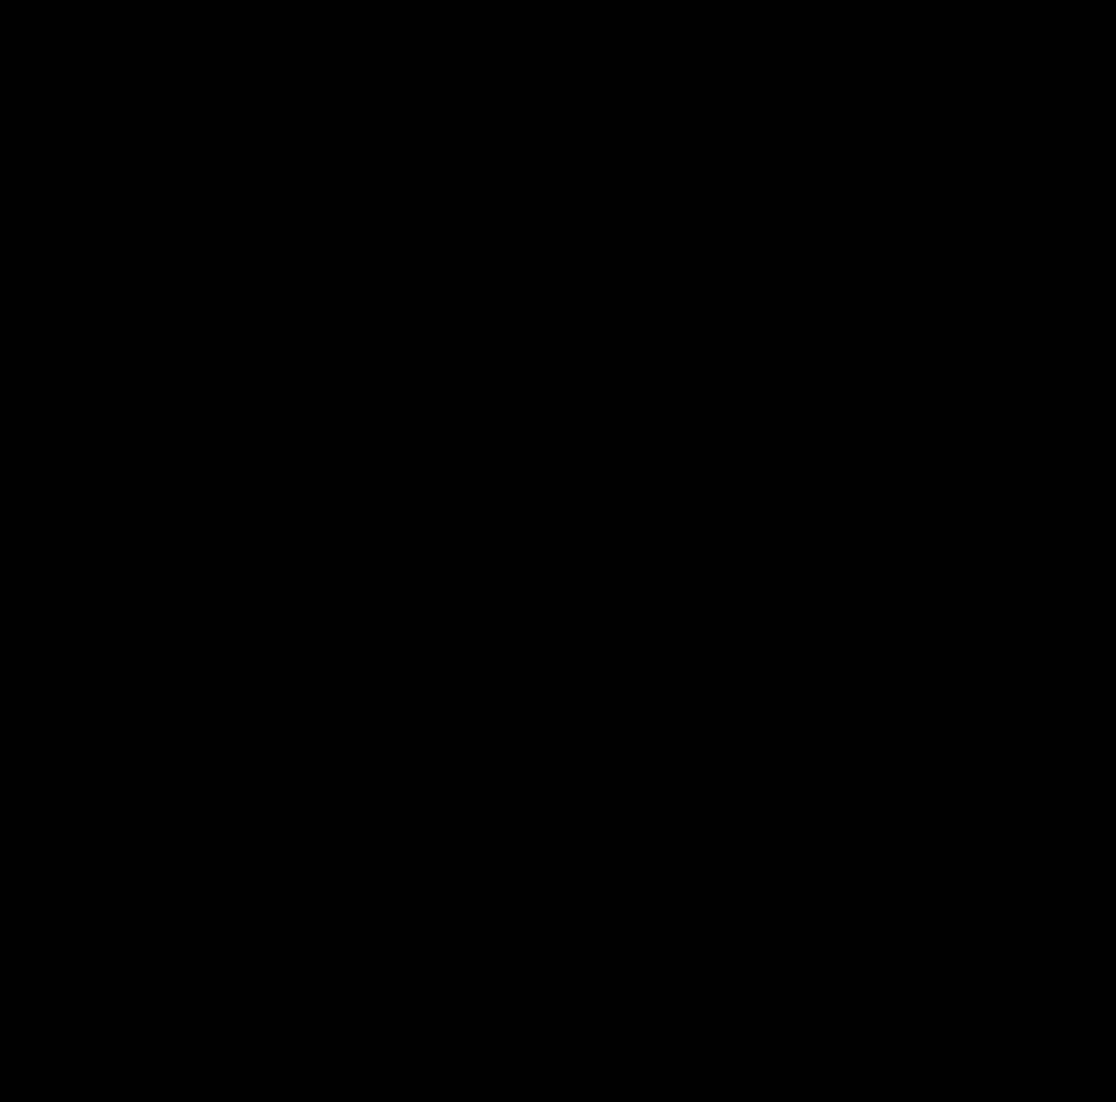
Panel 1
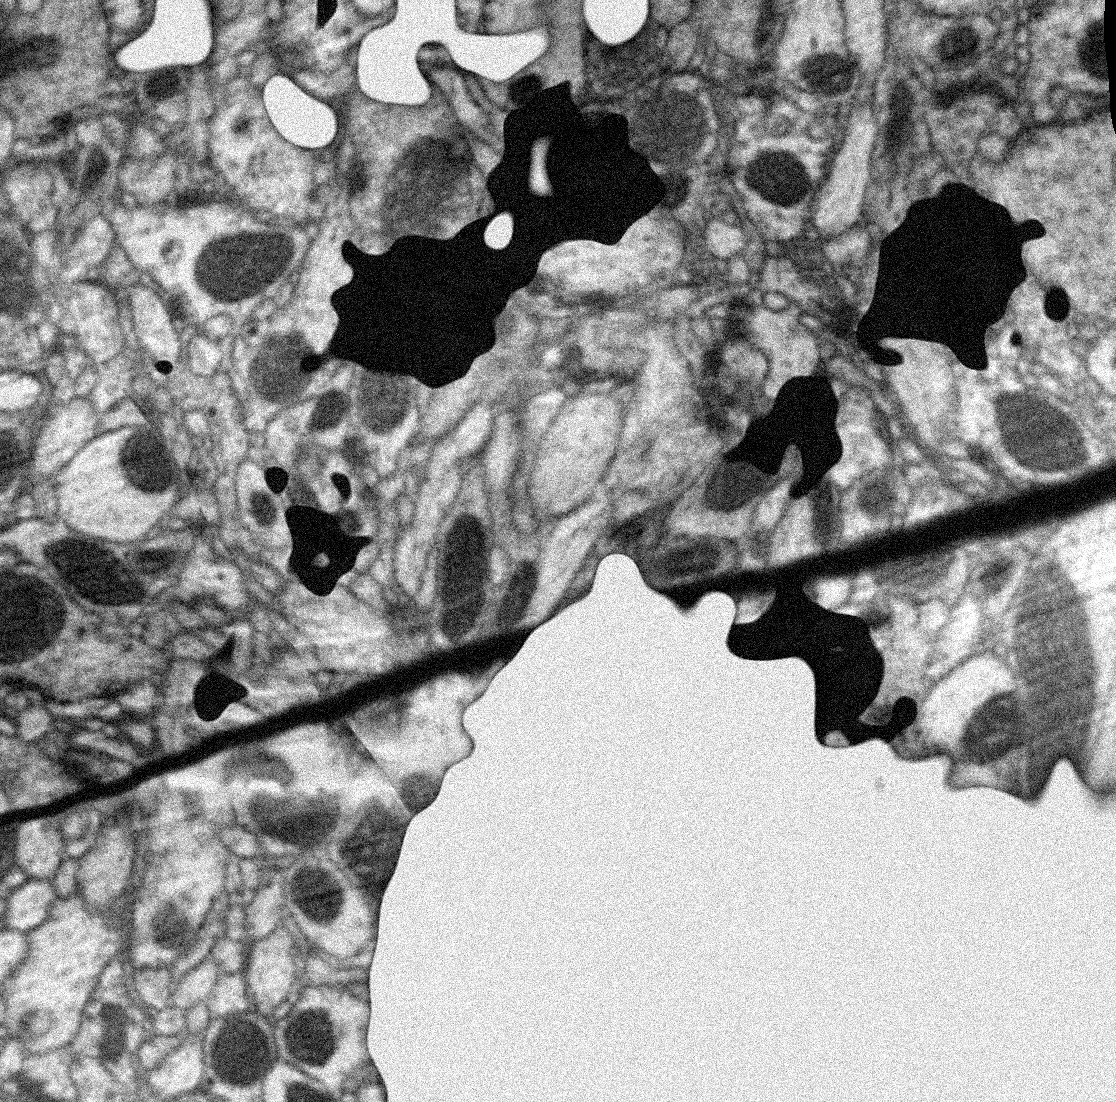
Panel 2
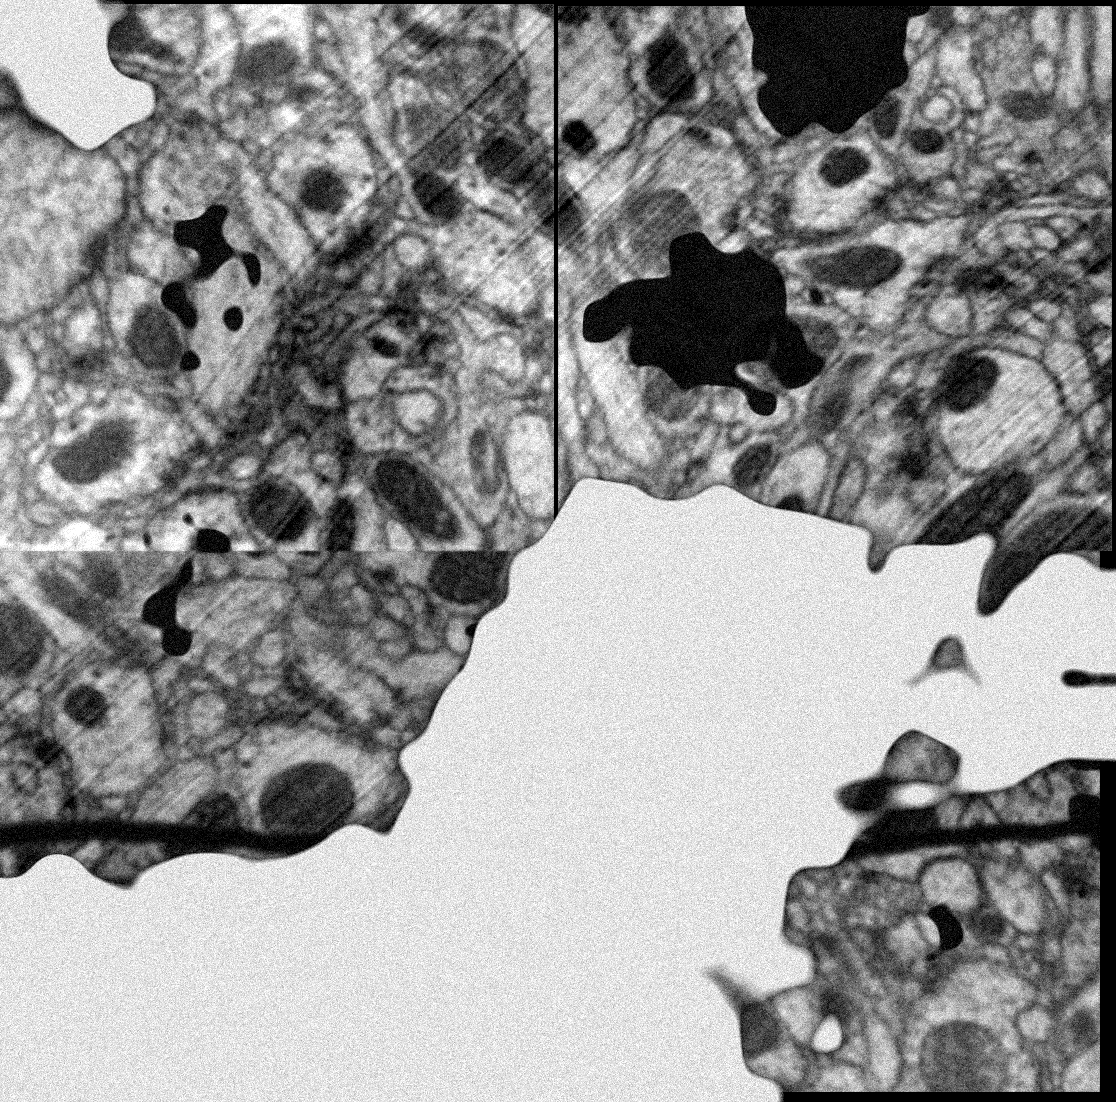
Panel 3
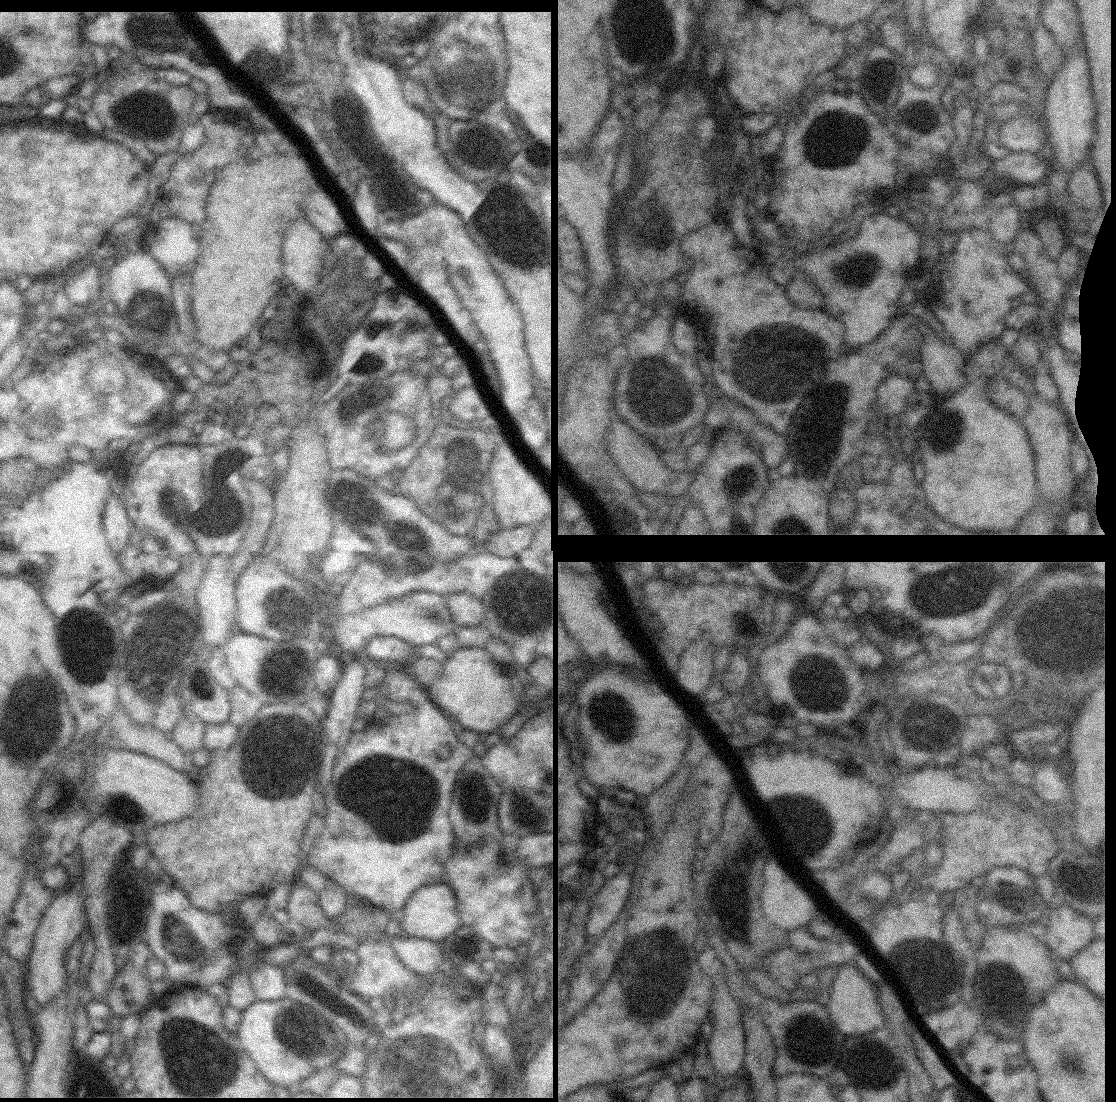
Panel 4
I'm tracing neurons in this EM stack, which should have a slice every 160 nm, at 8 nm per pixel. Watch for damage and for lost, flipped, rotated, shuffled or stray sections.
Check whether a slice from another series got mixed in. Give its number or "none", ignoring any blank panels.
none

